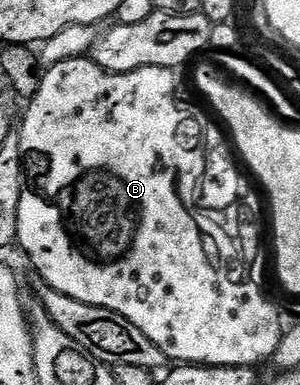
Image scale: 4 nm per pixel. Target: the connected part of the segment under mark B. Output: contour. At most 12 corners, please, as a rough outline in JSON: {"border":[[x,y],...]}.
{"border":[[89,56],[19,123],[36,277],[170,363],[257,368],[263,202],[222,127]]}

